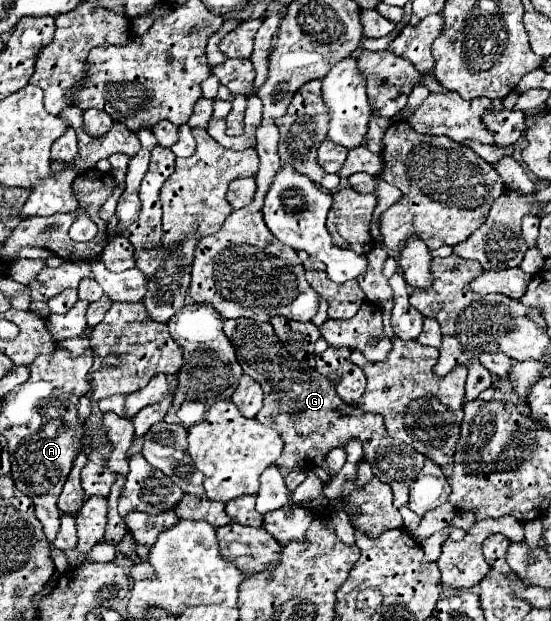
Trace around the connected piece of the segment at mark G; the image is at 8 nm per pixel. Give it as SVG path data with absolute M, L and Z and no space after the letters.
M250 318L226 320L224 332L236 350L236 360L244 374L254 378L264 390L264 406L256 420L274 428L284 440L284 450L272 466L284 472L312 470L326 460L326 454L332 448L346 446L350 440L360 440L364 448L364 460L372 466L374 476L392 486L394 506L400 508L408 502L408 488L426 460L424 454L388 436L382 416L346 406L326 376L308 364L294 362L268 322L256 322Z

